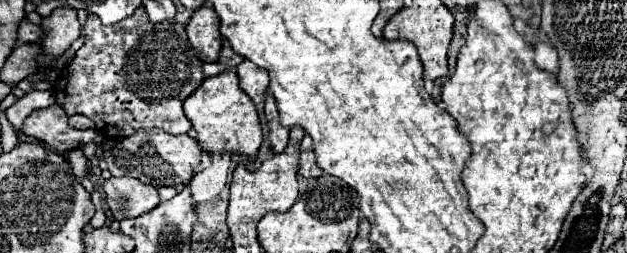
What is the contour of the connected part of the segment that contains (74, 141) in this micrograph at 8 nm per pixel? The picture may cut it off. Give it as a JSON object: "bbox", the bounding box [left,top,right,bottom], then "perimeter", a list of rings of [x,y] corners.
{"bbox":[21,103,103,153],"perimeter":[[[55,103],[51,107],[45,109],[37,109],[33,111],[21,129],[25,135],[35,137],[43,143],[47,143],[47,147],[55,149],[57,153],[65,153],[71,149],[77,149],[85,143],[95,143],[101,145],[103,137],[97,129],[87,129],[87,131],[79,131],[69,127],[67,123],[67,115],[65,111]]]}

